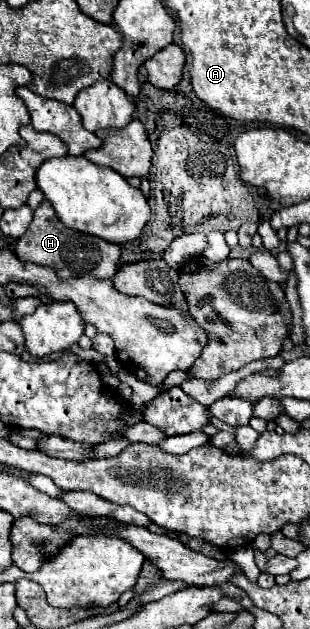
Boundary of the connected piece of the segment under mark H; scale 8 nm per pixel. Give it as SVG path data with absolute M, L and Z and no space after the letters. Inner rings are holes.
M44 199L40 207L34 211L34 219L28 231L16 243L16 257L20 261L30 261L46 267L54 267L60 279L66 277L84 277L96 275L98 279L112 279L116 275L116 265L120 261L120 245L104 241L94 235L86 235L74 229L68 229L56 217L52 205ZM74 237L74 241L72 241Z

